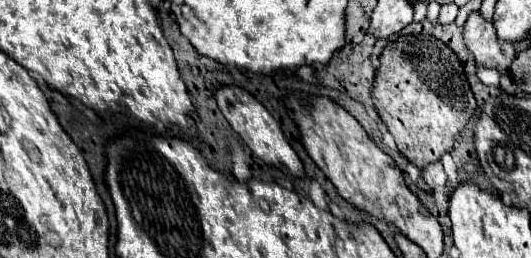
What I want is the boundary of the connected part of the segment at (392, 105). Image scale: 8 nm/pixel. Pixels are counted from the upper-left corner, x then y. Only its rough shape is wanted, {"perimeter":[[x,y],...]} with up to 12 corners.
{"perimeter":[[440,40],[384,48],[372,100],[410,164],[452,150],[476,100]]}

